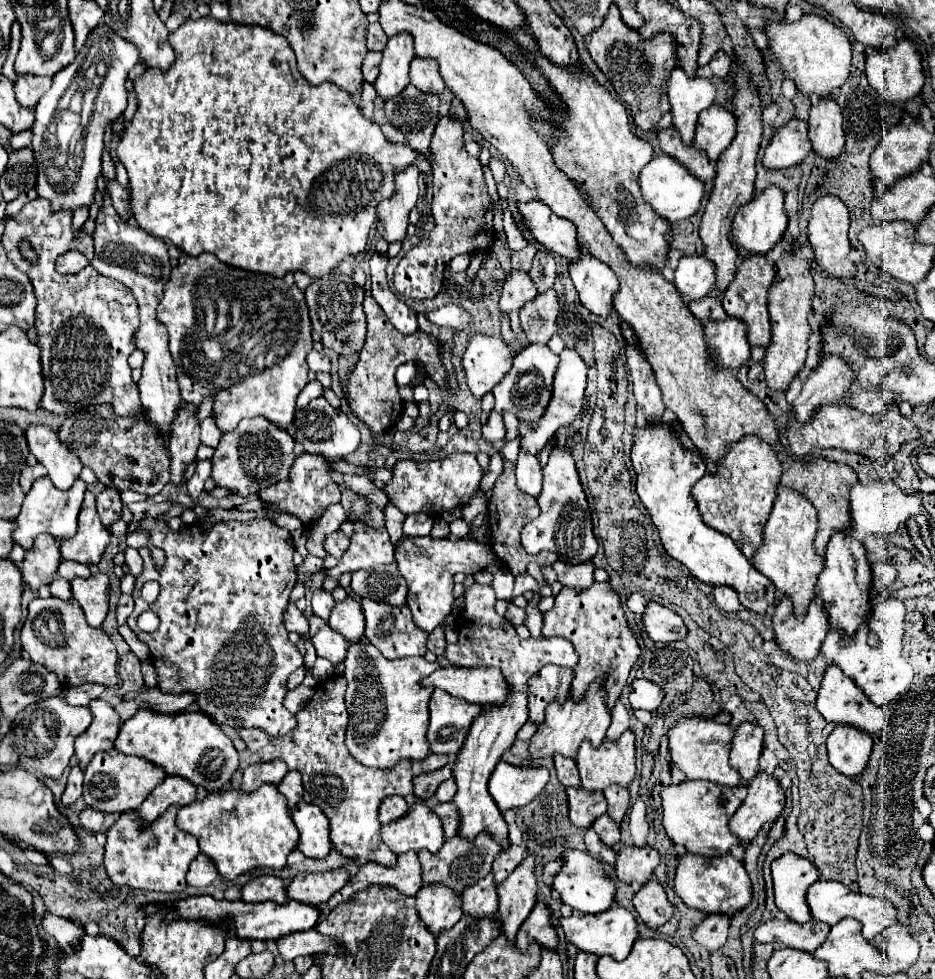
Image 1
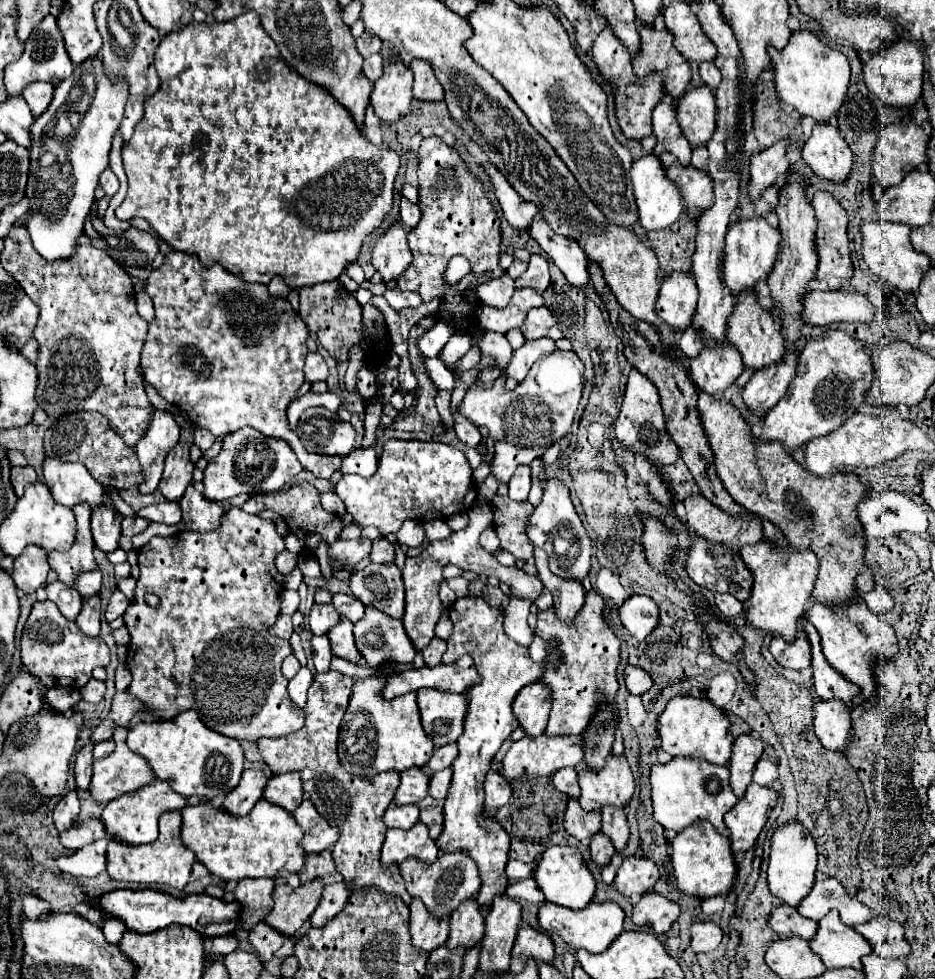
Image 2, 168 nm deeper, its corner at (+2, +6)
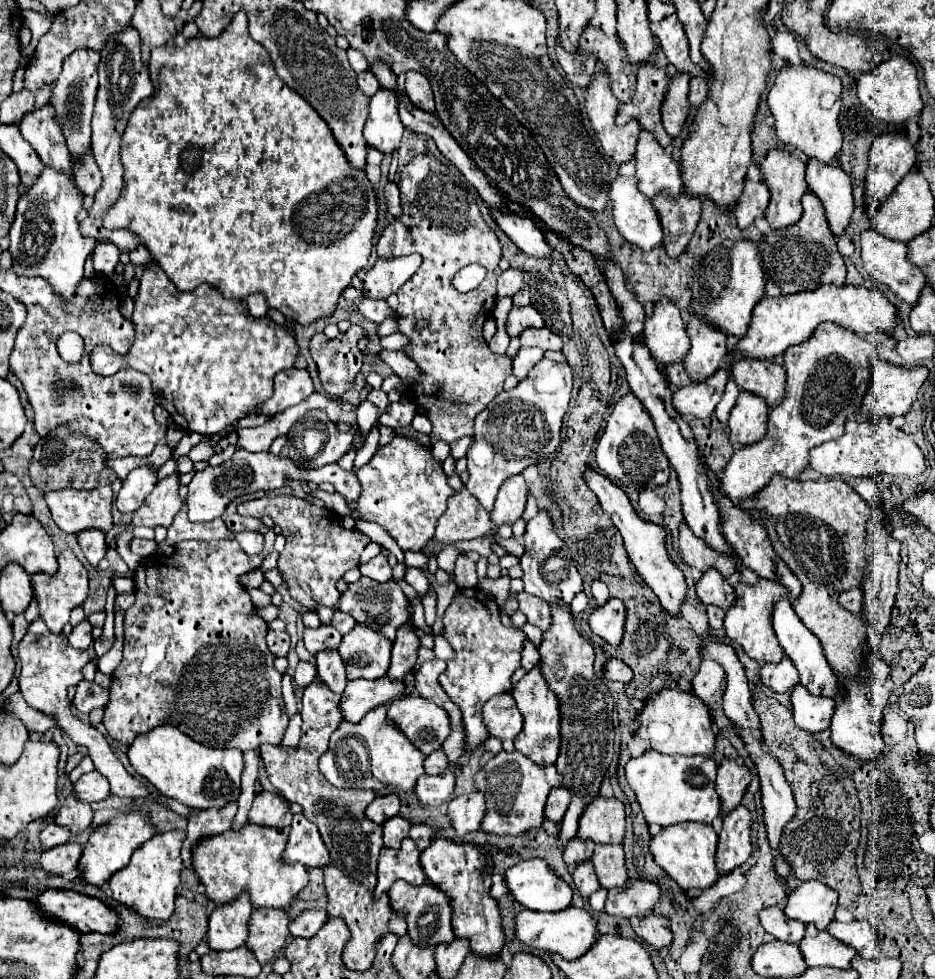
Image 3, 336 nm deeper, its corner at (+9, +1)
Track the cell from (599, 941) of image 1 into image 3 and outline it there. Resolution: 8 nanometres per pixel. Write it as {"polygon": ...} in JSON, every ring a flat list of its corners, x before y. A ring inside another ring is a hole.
{"polygon":[[567,907,565,911,557,911,557,913,541,913,541,911,521,909,515,915,515,937,523,945,529,945,529,947,539,949,539,951,557,953,563,959,571,961,571,959,577,959,583,953,587,953,589,947,595,943,597,923,589,911,575,909,575,907]]}

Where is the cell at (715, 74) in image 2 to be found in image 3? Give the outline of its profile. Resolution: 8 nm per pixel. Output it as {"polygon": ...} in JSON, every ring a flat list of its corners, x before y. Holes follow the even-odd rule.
{"polygon":[[691,79,689,83,689,103,691,107,699,107,707,97,707,81,705,79]]}

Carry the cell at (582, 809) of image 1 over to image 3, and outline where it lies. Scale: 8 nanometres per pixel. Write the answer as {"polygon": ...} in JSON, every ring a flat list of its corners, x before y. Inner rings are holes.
{"polygon":[[571,839,571,841,565,845,563,859,565,859,567,867,577,867,579,863,585,863,585,861,589,861,589,859,591,859,593,849,595,849,595,843,593,843,593,841]]}

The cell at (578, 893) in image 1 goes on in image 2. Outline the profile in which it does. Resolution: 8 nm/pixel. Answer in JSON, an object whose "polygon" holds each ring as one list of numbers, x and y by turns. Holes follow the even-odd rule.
{"polygon":[[550,846,534,872,534,878,538,882,538,888,544,892,546,900,558,906,566,906,566,908,574,908,574,910,582,910,584,906,588,906,596,894,596,878,590,872,588,864,584,862,584,856,578,848,574,846]]}

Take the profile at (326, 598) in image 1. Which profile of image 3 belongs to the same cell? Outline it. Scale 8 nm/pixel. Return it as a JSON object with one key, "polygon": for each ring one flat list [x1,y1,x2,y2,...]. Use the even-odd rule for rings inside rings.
{"polygon":[[317,627,317,629,305,629,303,633,305,649,311,655,317,655,321,651,333,651,341,643,341,633,335,627]]}

